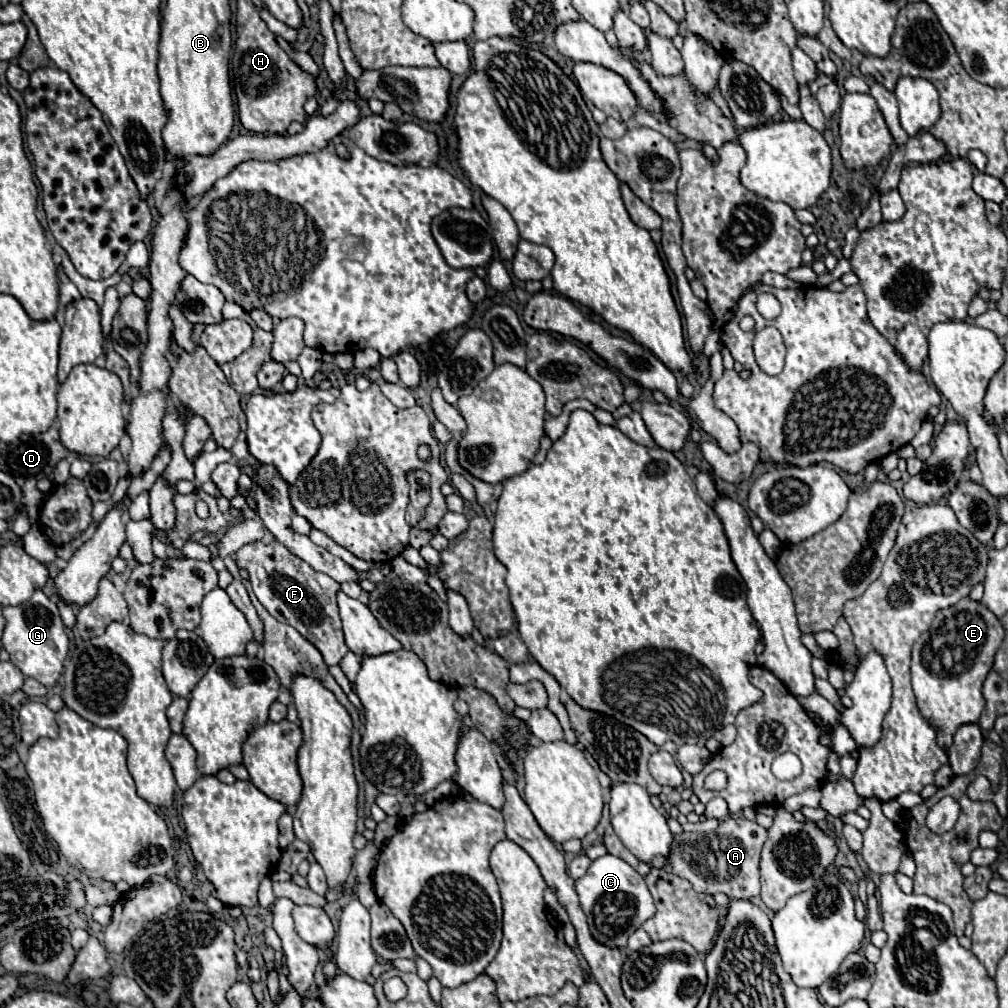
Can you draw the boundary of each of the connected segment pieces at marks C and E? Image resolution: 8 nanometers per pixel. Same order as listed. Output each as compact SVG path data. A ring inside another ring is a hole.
M612 854L600 856L590 864L586 874L576 880L576 892L580 896L580 906L588 916L590 932L606 946L624 948L634 928L638 930L656 914L656 906L644 878L630 864Z
M962 598L956 606L940 610L928 632L920 634L912 650L912 690L922 716L936 730L936 744L948 752L952 736L962 724L976 724L984 710L982 682L994 654L1004 640L1000 620L980 602Z

